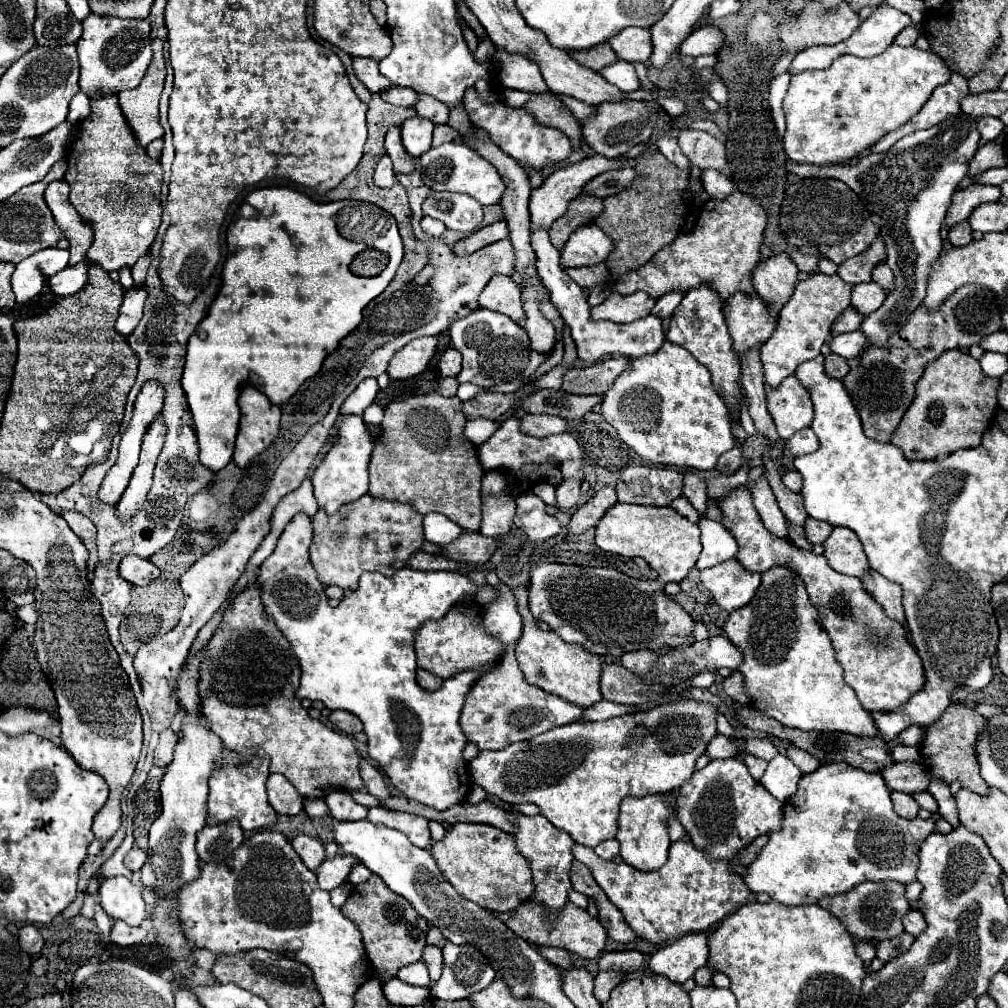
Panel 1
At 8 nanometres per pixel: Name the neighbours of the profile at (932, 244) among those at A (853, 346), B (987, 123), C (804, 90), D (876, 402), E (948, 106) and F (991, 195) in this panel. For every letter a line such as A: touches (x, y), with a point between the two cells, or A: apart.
A: touches (864, 335)
B: touches (978, 128)
C: touches (816, 165)
D: touches (896, 332)
E: touches (914, 131)
F: touches (950, 204)

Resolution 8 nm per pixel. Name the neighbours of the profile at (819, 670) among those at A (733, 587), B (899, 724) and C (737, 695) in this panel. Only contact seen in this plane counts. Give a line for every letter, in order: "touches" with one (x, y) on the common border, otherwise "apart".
A: touches (752, 596)
B: touches (876, 725)
C: touches (744, 685)

